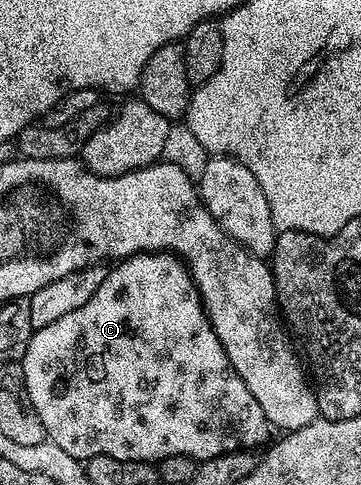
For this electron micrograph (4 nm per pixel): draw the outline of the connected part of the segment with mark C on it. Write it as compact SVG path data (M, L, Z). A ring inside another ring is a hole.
M138 252L135 256L126 256L124 260L114 263L106 271L103 282L99 282L99 290L95 290L95 294L91 294L91 298L87 298L87 302L83 302L79 310L71 310L71 314L63 314L59 322L51 322L51 326L43 326L34 331L25 356L19 363L27 382L27 394L31 394L35 414L39 414L39 422L43 422L46 437L52 444L59 446L59 450L67 450L71 458L82 462L96 456L160 462L171 454L187 454L200 462L232 452L260 449L260 444L271 433L267 414L263 414L263 409L259 407L259 402L255 402L251 390L243 386L243 378L235 374L219 342L209 316L205 313L205 307L201 304L201 295L197 292L193 276L185 267L185 261L168 252Z

